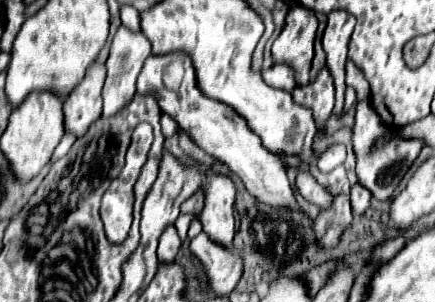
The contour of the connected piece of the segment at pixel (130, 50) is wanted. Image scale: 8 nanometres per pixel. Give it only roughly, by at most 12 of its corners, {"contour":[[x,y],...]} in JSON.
{"contour":[[120,26],[106,62],[102,118],[136,94],[150,54],[142,32]]}

